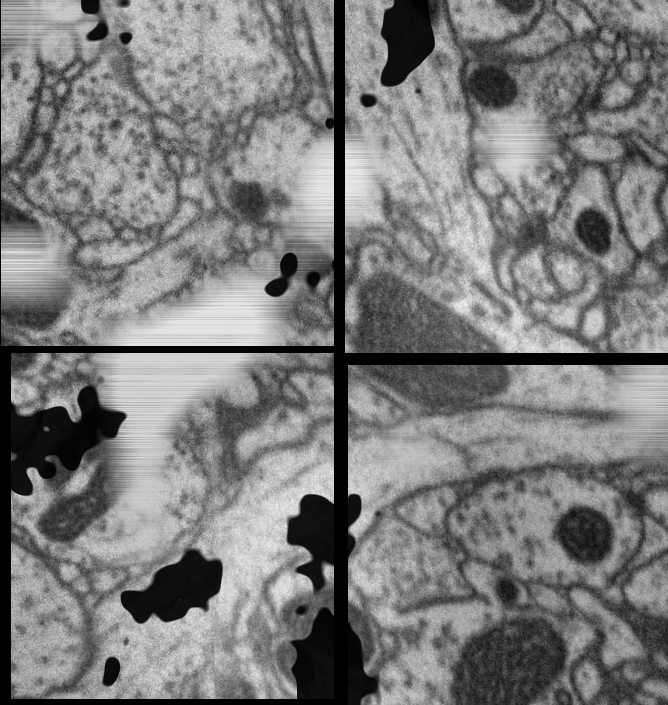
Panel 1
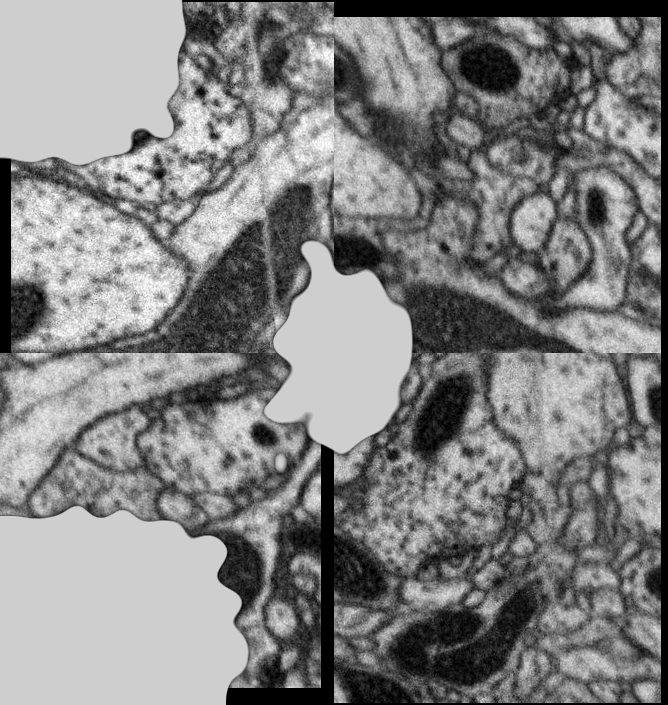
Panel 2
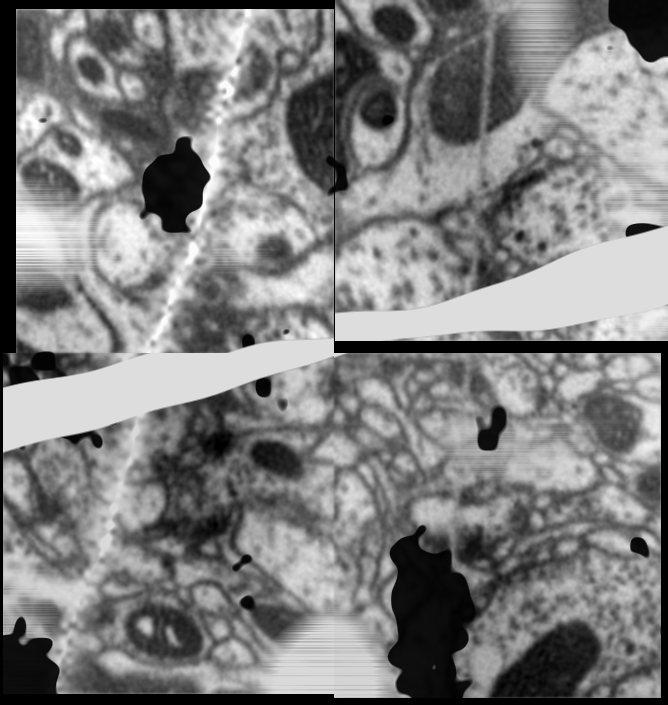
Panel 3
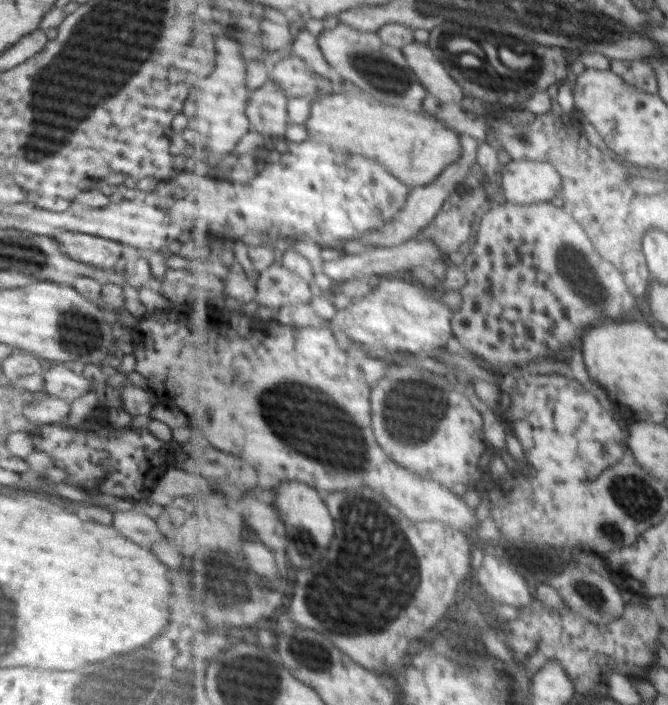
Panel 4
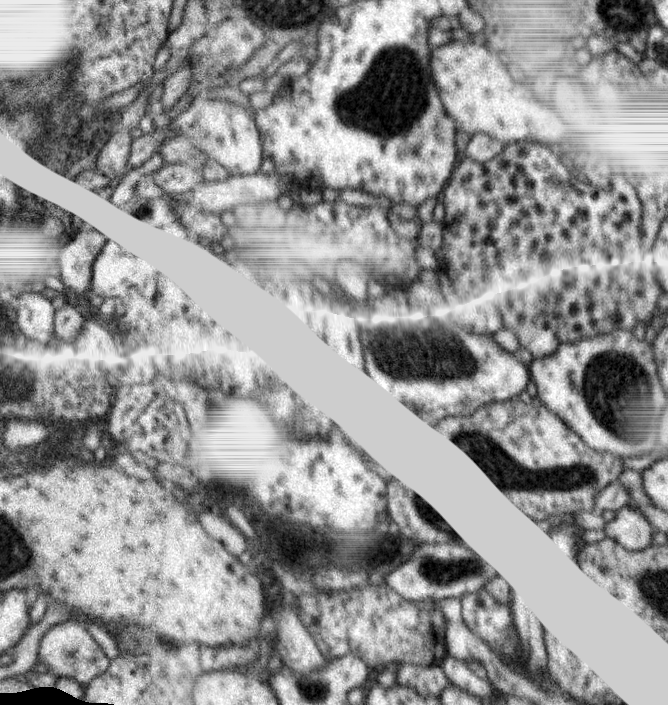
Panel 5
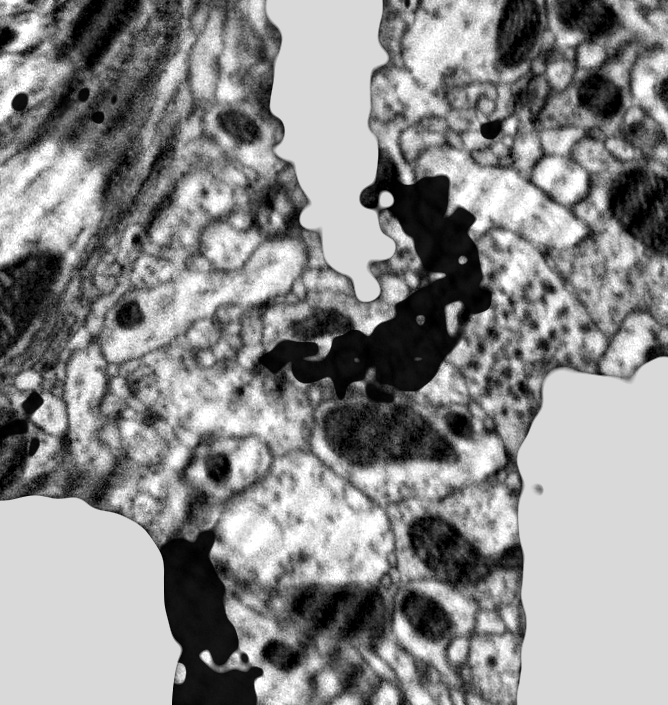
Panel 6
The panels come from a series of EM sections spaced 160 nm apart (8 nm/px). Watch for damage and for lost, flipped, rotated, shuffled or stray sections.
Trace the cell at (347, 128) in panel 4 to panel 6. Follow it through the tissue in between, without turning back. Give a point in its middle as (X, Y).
(478, 197)

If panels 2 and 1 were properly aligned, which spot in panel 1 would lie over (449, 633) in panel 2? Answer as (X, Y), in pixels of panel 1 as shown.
(96, 292)

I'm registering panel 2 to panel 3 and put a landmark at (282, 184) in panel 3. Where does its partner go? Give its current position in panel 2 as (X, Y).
(117, 485)

